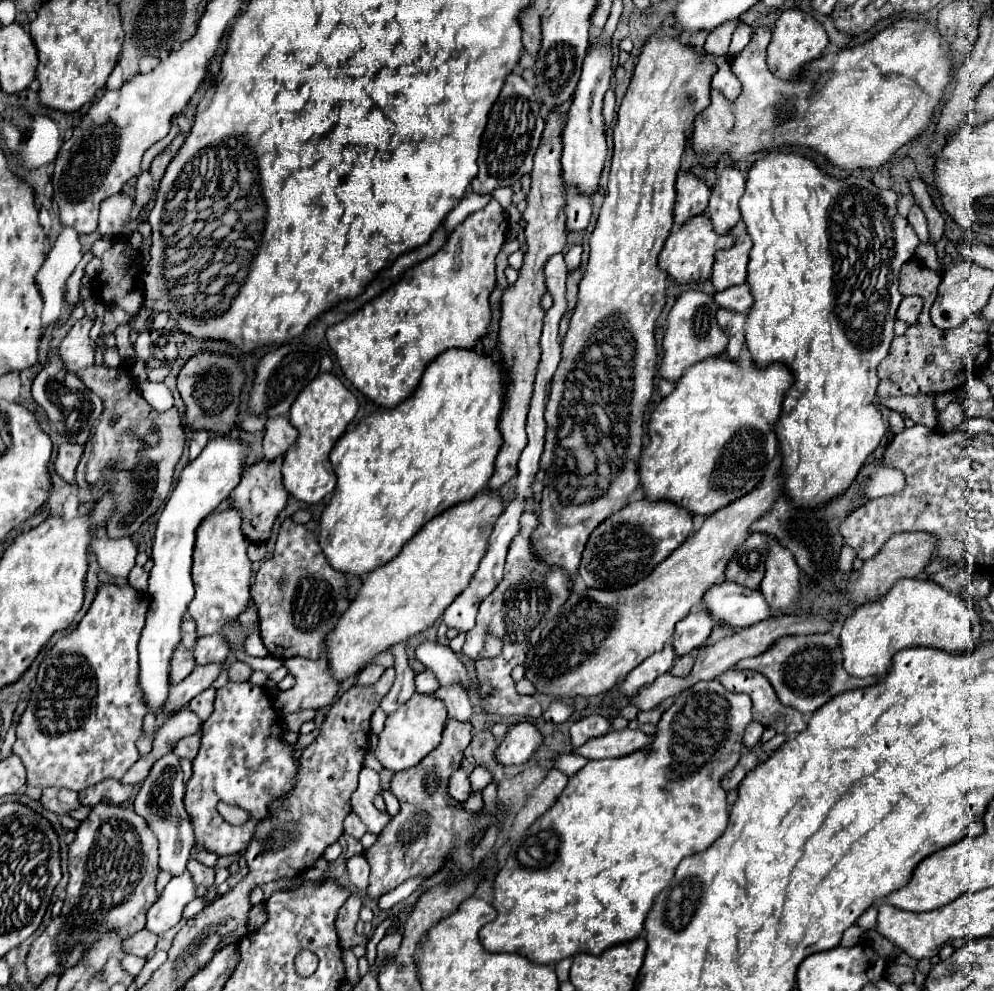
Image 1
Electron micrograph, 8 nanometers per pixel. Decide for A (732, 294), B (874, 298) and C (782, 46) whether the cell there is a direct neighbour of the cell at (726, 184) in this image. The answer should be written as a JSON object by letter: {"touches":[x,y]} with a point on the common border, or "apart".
{"A":"apart","B":{"touches":[741,197]},"C":"apart"}

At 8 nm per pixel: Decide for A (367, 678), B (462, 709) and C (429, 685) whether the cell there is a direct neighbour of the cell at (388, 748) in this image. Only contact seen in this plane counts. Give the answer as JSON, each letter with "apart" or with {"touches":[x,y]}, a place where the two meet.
{"A":"apart","B":{"touches":[443,702]},"C":{"touches":[425,692]}}

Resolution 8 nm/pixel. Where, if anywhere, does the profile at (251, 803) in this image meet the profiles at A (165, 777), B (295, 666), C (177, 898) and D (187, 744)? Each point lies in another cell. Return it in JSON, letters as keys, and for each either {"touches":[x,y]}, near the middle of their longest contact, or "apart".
{"A":{"touches":[188,818]},"B":{"touches":[274,706]},"C":"apart","D":{"touches":[199,745]}}

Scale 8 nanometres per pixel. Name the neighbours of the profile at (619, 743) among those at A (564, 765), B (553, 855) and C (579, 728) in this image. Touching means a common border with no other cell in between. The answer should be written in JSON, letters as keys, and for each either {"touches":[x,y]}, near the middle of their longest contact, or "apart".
{"A":{"touches":[580,756]},"B":{"touches":[625,755]},"C":{"touches":[591,737]}}

